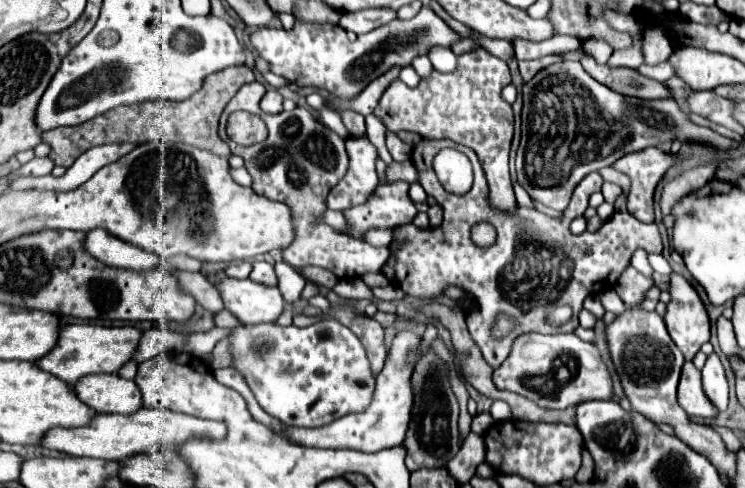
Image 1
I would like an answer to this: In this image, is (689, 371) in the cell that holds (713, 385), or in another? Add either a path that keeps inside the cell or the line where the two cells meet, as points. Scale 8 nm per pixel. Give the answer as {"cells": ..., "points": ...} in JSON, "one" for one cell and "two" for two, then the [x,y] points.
{"cells":"two","points":[[701,370],[703,390],[705,391],[707,398],[710,400],[710,403],[713,403],[721,412]]}

